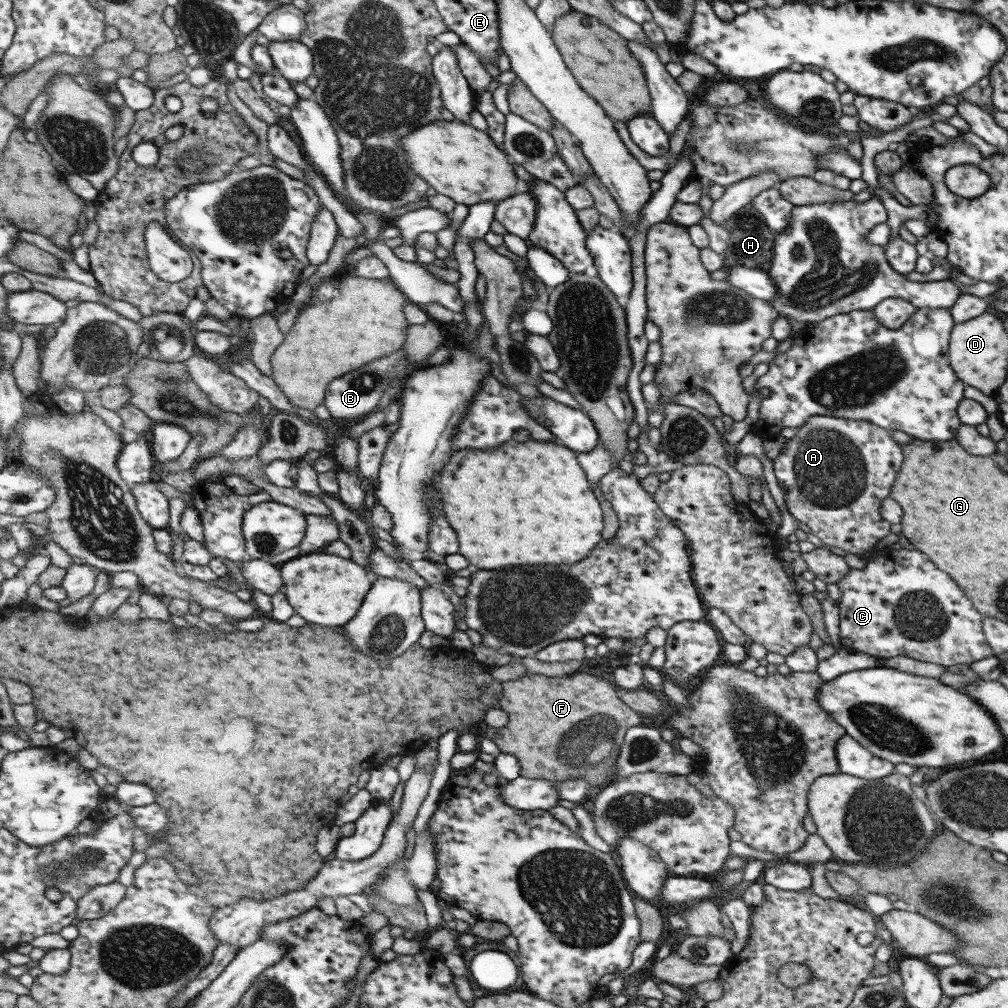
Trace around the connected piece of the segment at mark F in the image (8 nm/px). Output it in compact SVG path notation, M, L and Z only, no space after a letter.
M574 672L562 677L529 674L521 680L508 680L504 682L504 692L499 702L500 708L509 714L509 723L502 728L487 727L485 734L503 753L519 759L521 777L529 779L545 778L551 782L584 780L590 786L606 786L609 774L614 778L613 766L617 762L624 733L641 724L641 715L619 700L611 681L588 673Z

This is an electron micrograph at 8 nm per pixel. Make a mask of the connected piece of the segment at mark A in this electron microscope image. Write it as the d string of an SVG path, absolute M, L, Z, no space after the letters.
M815 415L807 418L807 420L797 427L797 432L792 438L785 441L781 447L779 454L772 460L772 470L775 475L777 484L783 489L784 504L791 516L799 522L803 522L810 532L815 534L817 538L827 546L835 546L841 548L845 552L862 555L866 551L873 549L876 542L879 542L883 536L889 534L889 523L879 515L879 503L889 496L889 486L893 484L893 478L897 476L899 464L901 464L901 447L890 436L887 430L871 424L865 420L847 420L846 418L835 418L834 416L819 416Z

